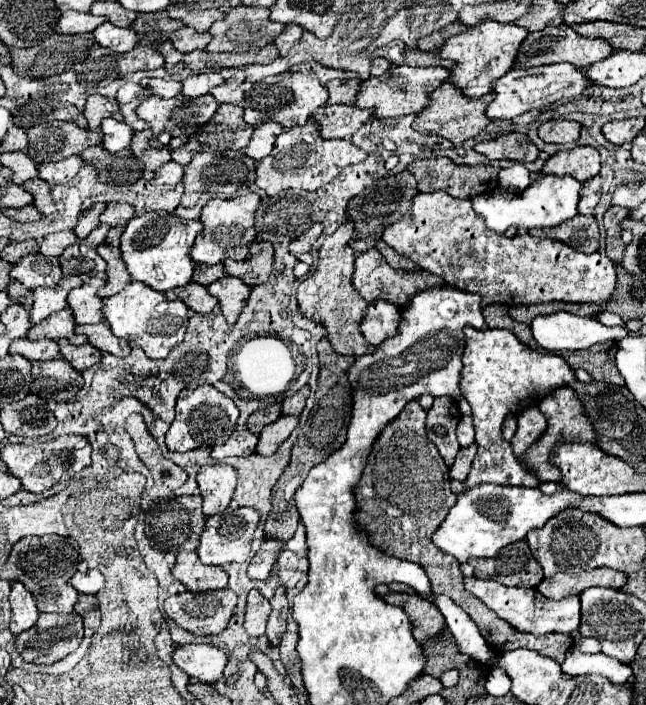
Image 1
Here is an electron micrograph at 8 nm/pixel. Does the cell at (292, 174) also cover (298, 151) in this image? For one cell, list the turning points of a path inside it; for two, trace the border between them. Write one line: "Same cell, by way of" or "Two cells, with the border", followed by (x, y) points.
Same cell, by way of (290, 170)

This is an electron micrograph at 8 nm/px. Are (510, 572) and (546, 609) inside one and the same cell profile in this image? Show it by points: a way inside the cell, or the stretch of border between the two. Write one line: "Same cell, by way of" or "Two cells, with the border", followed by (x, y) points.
Two cells, with the border (487, 579), (497, 581), (498, 583), (505, 585), (506, 587), (523, 587), (530, 589), (537, 588)

